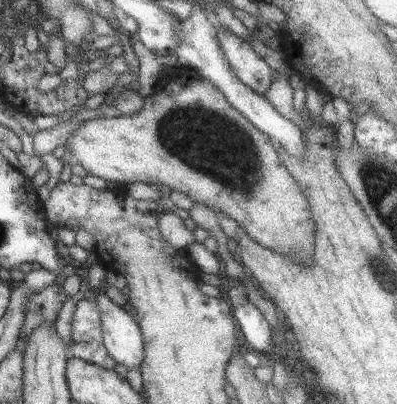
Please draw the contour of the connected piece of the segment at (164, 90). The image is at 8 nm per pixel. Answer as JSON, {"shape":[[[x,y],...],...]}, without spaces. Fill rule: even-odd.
{"shape":[[[181,65],[173,72],[159,76],[153,93],[144,98],[141,110],[131,116],[118,114],[85,120],[72,132],[67,144],[72,150],[72,161],[81,164],[89,175],[119,186],[133,182],[169,186],[183,192],[194,203],[205,204],[217,214],[233,219],[255,243],[279,255],[296,258],[303,267],[311,265],[315,220],[301,187],[283,164],[270,137],[233,108],[225,95],[195,69]]]}

